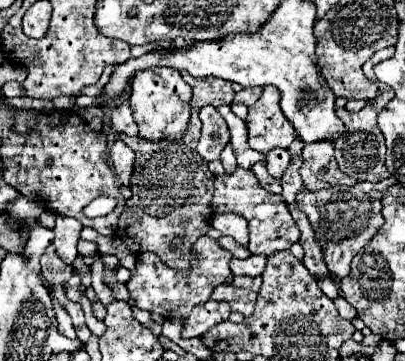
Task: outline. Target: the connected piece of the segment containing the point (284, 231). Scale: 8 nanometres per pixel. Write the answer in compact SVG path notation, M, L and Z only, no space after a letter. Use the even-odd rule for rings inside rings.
M236 166L236 170L232 174L216 176L210 210L212 210L212 216L234 212L234 214L244 216L248 220L248 230L250 230L248 250L252 254L270 256L270 254L274 254L278 250L288 250L300 238L300 230L298 230L294 218L290 216L290 210L286 208L284 198L266 192L260 182L256 180L254 172L244 170L240 166Z

